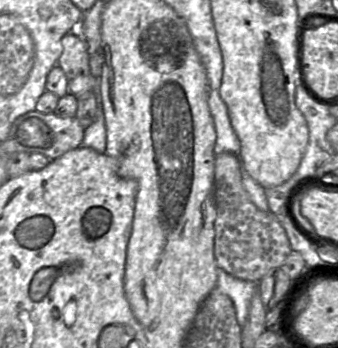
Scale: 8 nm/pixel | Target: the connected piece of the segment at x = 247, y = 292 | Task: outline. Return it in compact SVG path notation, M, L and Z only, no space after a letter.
M218 267L217 288L232 300L237 322L243 328L248 317L251 299L258 291L258 282L241 280Z

